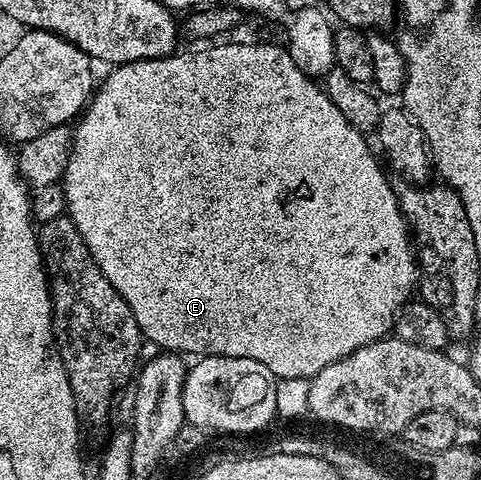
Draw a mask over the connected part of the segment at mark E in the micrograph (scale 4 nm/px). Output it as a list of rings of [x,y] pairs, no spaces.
[[[222,43],[199,48],[202,49],[199,53],[178,51],[169,57],[157,57],[151,61],[137,61],[136,63],[119,65],[111,68],[107,72],[110,74],[103,81],[101,78],[100,84],[95,88],[84,112],[77,118],[76,124],[73,126],[74,141],[70,144],[68,163],[60,182],[66,196],[65,216],[70,218],[76,231],[80,231],[80,239],[84,239],[92,259],[96,259],[96,267],[100,267],[100,271],[104,271],[104,279],[108,279],[108,283],[112,283],[112,287],[116,287],[116,291],[124,299],[124,303],[128,303],[143,338],[147,342],[158,345],[159,350],[179,355],[198,353],[194,355],[256,359],[256,363],[264,363],[264,367],[268,367],[268,371],[272,371],[272,375],[276,379],[300,379],[301,377],[309,379],[315,377],[324,367],[328,367],[328,363],[336,363],[340,359],[352,355],[352,351],[370,345],[373,341],[381,341],[393,330],[402,306],[411,300],[418,284],[420,270],[416,260],[416,249],[412,244],[412,234],[406,220],[402,217],[391,178],[386,178],[387,170],[384,168],[383,162],[381,160],[378,162],[374,158],[374,153],[370,150],[369,143],[366,142],[369,140],[359,129],[352,127],[352,123],[348,123],[348,119],[344,119],[344,115],[340,115],[336,103],[332,103],[325,88],[315,78],[307,76],[304,71],[300,71],[298,66],[291,64],[285,46],[280,45],[275,49],[272,45],[218,44]]]

